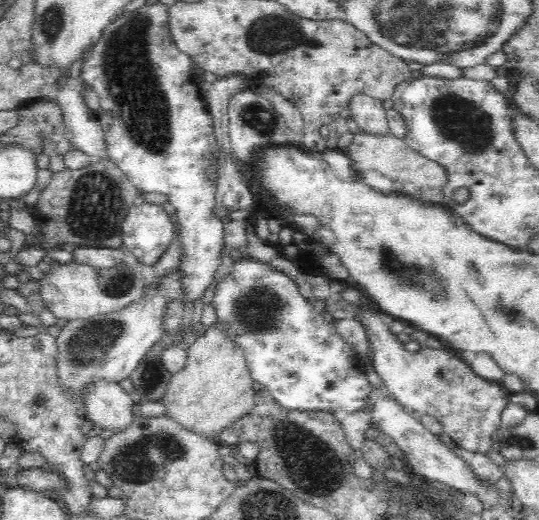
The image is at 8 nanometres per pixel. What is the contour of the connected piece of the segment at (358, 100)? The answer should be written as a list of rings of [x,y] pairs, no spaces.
[[[363,93],[356,94],[349,101],[347,113],[365,133],[391,135],[382,101]]]

